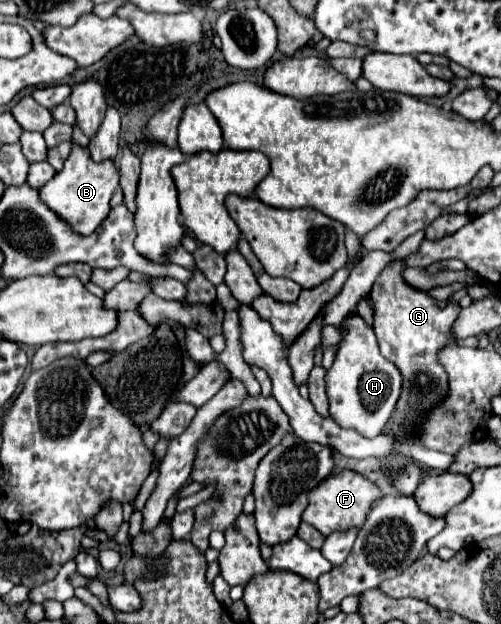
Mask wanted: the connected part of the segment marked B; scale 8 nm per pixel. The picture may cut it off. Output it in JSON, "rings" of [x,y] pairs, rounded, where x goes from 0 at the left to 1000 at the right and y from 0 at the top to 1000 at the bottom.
{"rings":[[[146,228],[146,240],[138,253],[126,263],[126,272],[114,276],[90,301],[78,304],[82,321],[114,340],[126,353],[134,353],[150,372],[162,372],[166,378],[178,378],[218,343],[218,321],[226,308],[238,298],[238,269],[226,256],[210,260],[186,260],[178,237],[158,234]]]}

